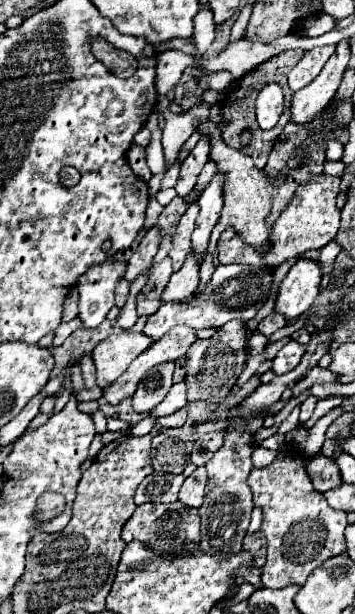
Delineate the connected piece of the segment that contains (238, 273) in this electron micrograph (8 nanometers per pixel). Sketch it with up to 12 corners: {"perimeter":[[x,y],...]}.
{"perimeter":[[217,266],[193,304],[163,304],[147,318],[157,342],[179,324],[249,322],[269,300],[273,272]]}

